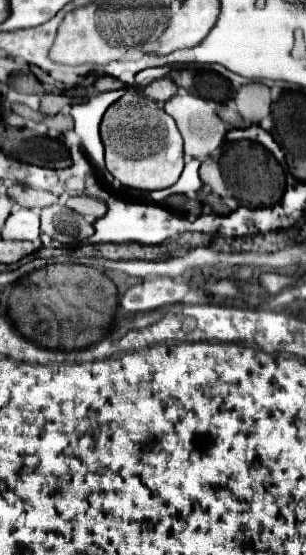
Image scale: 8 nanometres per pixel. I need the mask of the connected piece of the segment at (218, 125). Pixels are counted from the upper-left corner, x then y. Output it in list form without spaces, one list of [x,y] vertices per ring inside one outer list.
[[[179,93],[165,103],[165,113],[175,119],[183,135],[185,155],[207,159],[221,147],[227,125],[209,101],[191,93]]]

